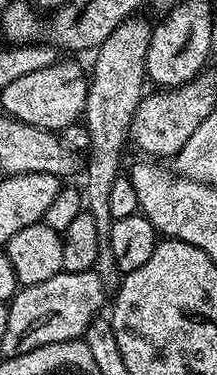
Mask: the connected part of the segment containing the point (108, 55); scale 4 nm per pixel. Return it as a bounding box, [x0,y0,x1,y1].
[82,16,153,280]

